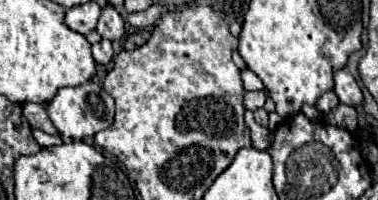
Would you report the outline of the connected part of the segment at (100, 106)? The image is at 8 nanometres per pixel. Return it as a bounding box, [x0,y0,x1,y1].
[47,80,115,138]

